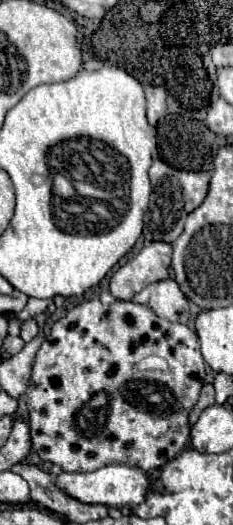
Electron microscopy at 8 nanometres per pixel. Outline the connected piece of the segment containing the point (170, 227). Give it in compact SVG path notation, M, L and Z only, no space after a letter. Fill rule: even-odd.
M155 158L149 170L149 176L153 184L153 196L151 196L151 206L149 206L151 222L145 228L145 240L147 242L153 242L153 240L173 242L183 232L185 216L193 212L193 208L197 208L201 200L205 200L205 192L209 190L209 174L207 172L185 172L185 170L179 172L175 168L169 170L169 166L163 160Z

